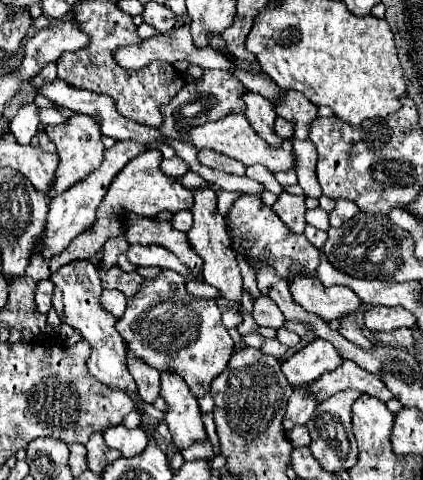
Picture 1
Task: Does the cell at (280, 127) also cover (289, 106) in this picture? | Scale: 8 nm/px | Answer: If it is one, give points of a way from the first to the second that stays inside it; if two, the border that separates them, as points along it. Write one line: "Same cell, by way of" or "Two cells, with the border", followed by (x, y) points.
Two cells, with the border (278, 116), (283, 117), (283, 119), (286, 119), (287, 121), (293, 123), (294, 135), (292, 136), (292, 138)

